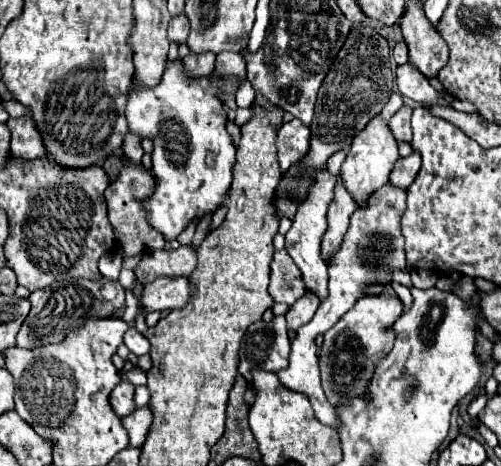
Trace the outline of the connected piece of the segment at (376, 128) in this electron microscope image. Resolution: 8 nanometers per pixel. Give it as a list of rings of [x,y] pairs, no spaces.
[[[374,117],[366,125],[366,129],[354,137],[348,157],[340,169],[340,181],[342,181],[342,185],[346,185],[346,191],[352,193],[356,207],[366,205],[366,201],[372,197],[372,193],[376,193],[378,187],[388,183],[390,171],[396,161],[398,161],[398,143],[390,135],[388,125],[380,117]]]

